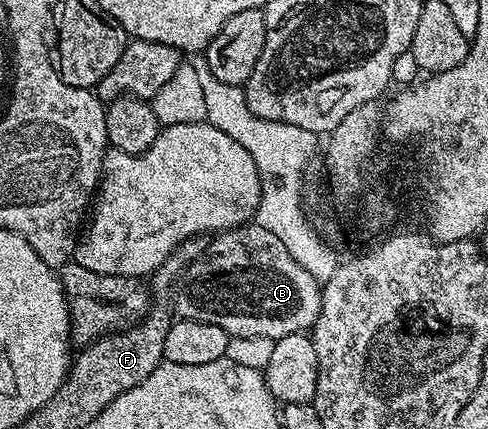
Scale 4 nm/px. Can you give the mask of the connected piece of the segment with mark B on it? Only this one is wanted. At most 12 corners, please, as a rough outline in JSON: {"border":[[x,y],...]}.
{"border":[[262,226],[186,268],[178,319],[232,337],[312,331],[322,283]]}

